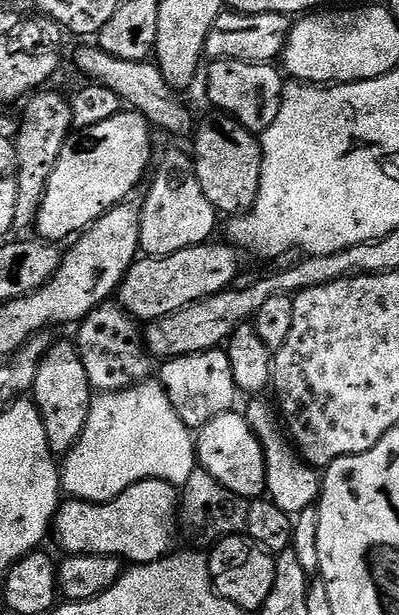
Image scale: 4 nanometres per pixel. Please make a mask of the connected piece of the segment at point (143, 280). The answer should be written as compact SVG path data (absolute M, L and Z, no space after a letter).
M227 242L199 244L178 254L159 258L140 258L130 266L118 289L118 304L136 322L157 320L186 306L231 289L237 283L240 260L237 249Z

